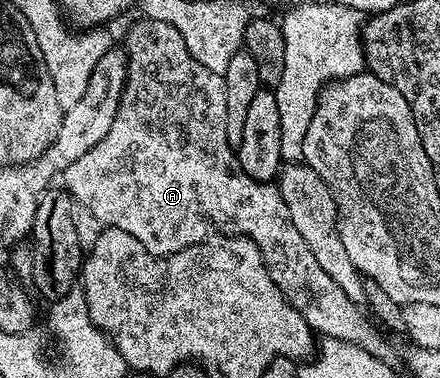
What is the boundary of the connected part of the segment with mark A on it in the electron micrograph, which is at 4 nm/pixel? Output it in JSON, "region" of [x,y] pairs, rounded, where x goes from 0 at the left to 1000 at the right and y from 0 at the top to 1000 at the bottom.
{"region":[[[327,45],[314,53],[280,116],[291,177],[261,315],[243,357],[214,392],[152,437],[143,455],[145,503],[182,545],[207,553],[232,595],[298,616],[298,627],[307,627],[316,648],[345,675],[395,675],[434,648],[464,643],[477,630],[482,601],[493,608],[486,614],[520,627],[555,622],[580,638],[602,685],[602,704],[611,709],[614,733],[723,889],[805,907],[845,939],[866,939],[866,897],[848,878],[850,857],[834,841],[823,804],[802,802],[798,786],[752,743],[725,690],[716,690],[707,659],[698,659],[698,638],[689,638],[680,606],[670,606],[661,587],[661,563],[652,563],[636,492],[591,484],[552,458],[532,381],[516,362],[511,201],[480,193],[480,183],[448,156],[432,106],[411,90],[409,71]]]}

